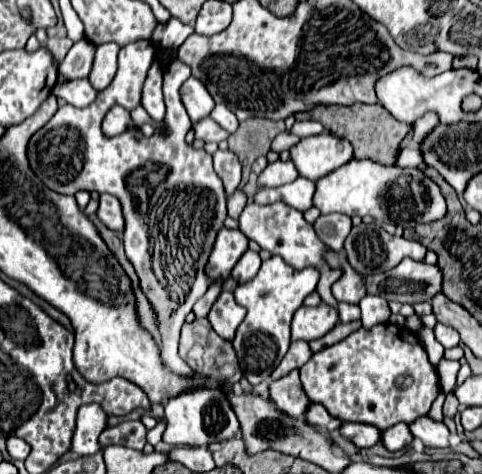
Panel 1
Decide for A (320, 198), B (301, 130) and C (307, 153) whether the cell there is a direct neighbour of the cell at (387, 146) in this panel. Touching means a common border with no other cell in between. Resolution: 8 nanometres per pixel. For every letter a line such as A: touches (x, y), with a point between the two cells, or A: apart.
A: touches (374, 161)
B: touches (313, 120)
C: touches (342, 138)

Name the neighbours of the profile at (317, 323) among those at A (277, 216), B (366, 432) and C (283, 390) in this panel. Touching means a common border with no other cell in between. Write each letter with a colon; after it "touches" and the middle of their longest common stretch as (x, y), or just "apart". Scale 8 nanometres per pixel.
A: touches (329, 304)
B: apart
C: apart

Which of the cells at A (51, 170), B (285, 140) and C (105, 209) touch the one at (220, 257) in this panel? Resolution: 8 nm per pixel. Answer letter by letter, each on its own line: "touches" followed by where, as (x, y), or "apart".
A: touches (210, 254)
B: apart
C: apart

